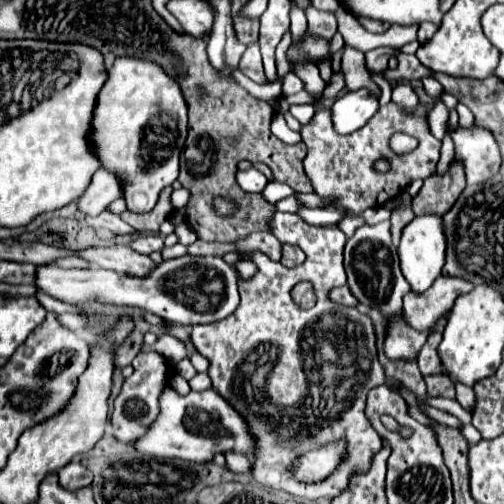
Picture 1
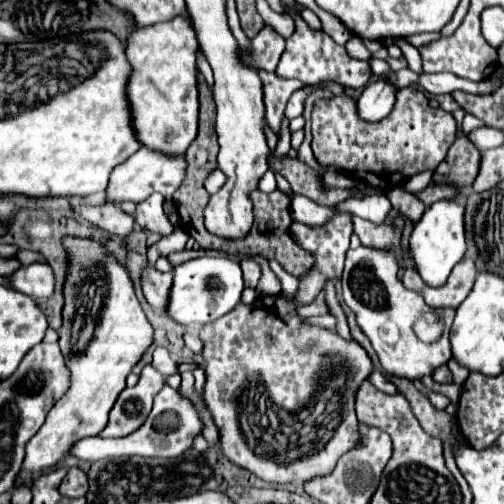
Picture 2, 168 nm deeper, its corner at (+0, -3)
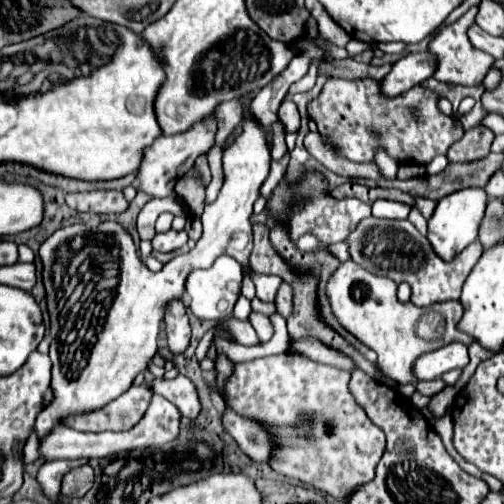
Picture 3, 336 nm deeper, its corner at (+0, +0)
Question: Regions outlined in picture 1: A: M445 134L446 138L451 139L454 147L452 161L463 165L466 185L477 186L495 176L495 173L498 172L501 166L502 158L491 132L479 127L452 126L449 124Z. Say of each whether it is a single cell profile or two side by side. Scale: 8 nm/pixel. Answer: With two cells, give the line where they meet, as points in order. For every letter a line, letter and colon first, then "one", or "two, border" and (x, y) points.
A: one

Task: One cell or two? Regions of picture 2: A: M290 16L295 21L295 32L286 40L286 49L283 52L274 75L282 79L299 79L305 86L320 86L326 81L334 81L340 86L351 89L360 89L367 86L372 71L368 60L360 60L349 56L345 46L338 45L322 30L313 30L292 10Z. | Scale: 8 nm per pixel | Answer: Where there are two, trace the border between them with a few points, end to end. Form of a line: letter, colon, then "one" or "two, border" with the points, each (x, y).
A: one

